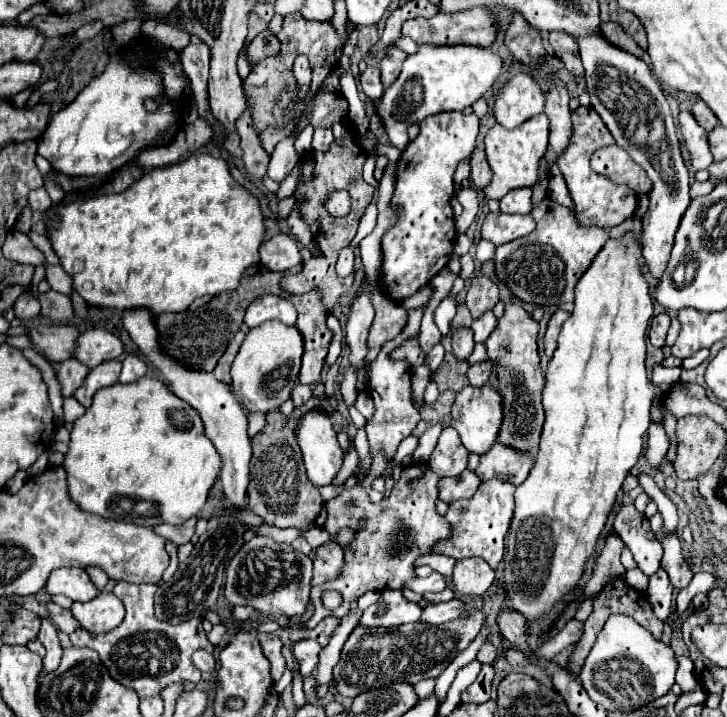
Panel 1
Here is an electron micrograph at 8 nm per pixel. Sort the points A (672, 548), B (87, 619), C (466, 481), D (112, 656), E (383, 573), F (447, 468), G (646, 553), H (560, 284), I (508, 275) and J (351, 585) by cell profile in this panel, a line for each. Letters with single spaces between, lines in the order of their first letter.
A
B
C
D
E J
F
G
H I

